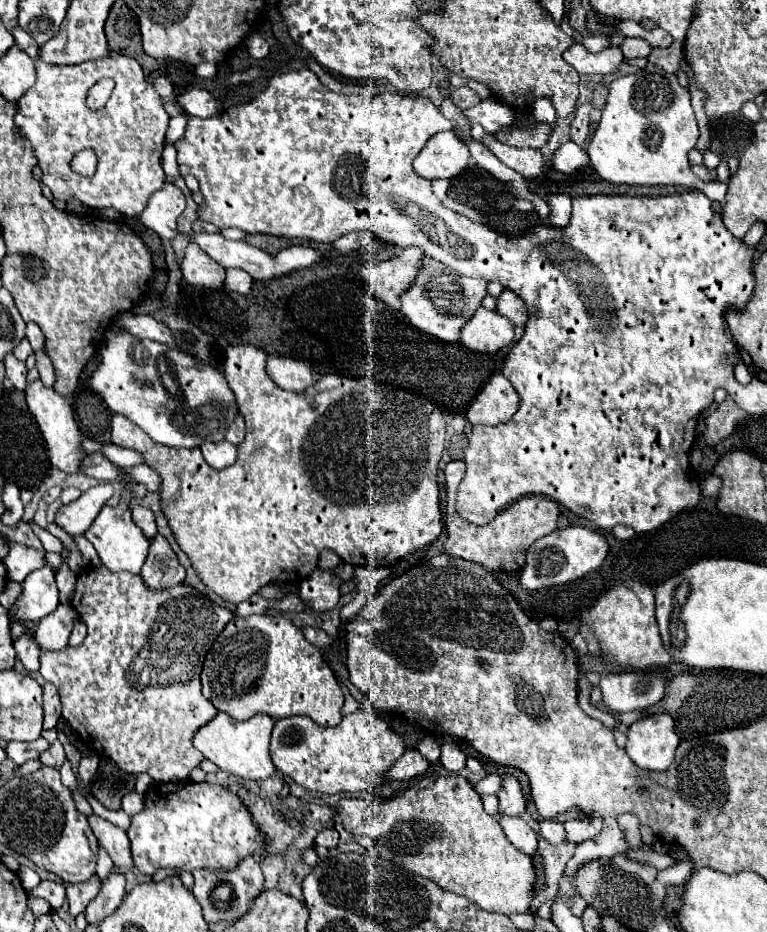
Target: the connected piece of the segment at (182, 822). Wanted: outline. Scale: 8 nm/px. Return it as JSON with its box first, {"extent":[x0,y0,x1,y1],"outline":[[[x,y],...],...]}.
{"extent":[126,781,266,875],"outline":[[[154,781],[148,791],[144,793],[144,809],[132,817],[132,825],[126,831],[130,839],[130,851],[134,865],[144,875],[154,875],[162,867],[178,867],[182,871],[194,869],[232,869],[244,857],[262,857],[262,849],[266,845],[266,837],[262,829],[252,819],[246,805],[234,795],[230,789],[212,785],[212,783],[196,783],[196,781],[172,781],[172,783],[158,783]]]}

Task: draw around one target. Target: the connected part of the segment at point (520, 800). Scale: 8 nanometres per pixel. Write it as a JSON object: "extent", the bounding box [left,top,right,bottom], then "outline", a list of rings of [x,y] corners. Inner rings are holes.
{"extent":[498,775,526,817],"outline":[[[506,775],[502,781],[502,789],[498,793],[498,811],[508,817],[516,817],[524,809],[526,809],[526,799],[522,795],[518,779],[514,775]]]}

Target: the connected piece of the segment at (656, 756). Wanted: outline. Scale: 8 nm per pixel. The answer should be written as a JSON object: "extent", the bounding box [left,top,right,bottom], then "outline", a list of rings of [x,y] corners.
{"extent":[624,713,680,771],"outline":[[[656,713],[634,721],[626,735],[628,743],[624,751],[638,767],[648,771],[666,771],[672,765],[680,739],[668,713]]]}

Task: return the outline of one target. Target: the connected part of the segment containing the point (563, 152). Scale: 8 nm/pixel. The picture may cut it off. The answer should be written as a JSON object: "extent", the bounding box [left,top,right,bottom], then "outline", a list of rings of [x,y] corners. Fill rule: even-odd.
{"extent":[552,141,588,175],"outline":[[[568,141],[556,151],[556,155],[552,159],[552,165],[560,173],[574,175],[574,173],[578,173],[578,171],[588,167],[588,155],[574,141]]]}

